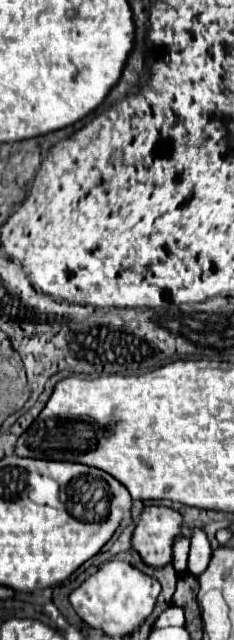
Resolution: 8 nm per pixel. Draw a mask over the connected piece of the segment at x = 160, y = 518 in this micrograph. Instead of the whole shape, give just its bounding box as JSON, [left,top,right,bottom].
[132,506,184,568]

